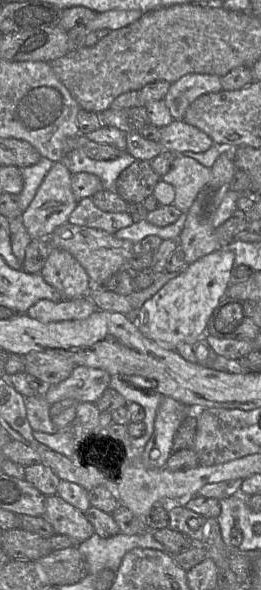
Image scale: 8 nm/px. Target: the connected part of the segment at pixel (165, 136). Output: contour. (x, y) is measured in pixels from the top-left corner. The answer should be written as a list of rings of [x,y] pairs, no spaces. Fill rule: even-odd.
[[[173,120],[169,125],[160,128],[160,144],[164,150],[202,153],[213,144],[213,140],[205,132],[187,124],[184,120]]]

